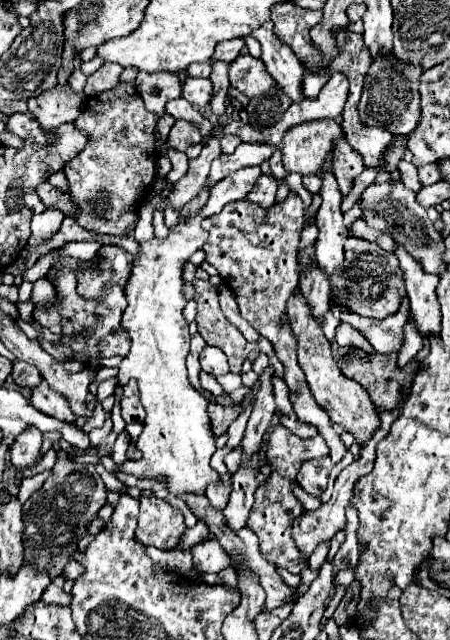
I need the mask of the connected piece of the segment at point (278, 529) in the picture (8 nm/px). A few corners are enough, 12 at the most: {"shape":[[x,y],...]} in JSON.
{"shape":[[278,424],[266,436],[272,472],[256,490],[248,528],[262,556],[300,574],[292,494],[302,462],[330,450],[320,434],[298,438]]}

